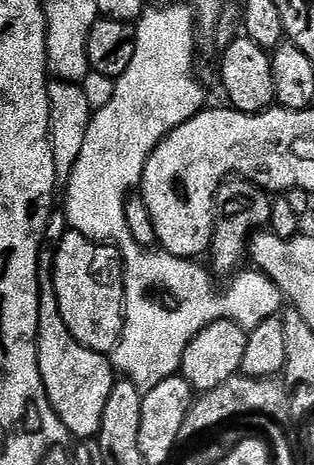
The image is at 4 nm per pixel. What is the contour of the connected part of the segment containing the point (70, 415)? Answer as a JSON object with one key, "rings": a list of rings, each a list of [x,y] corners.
{"rings":[[[43,249],[38,258],[38,363],[40,376],[48,400],[58,419],[64,424],[74,440],[94,440],[104,420],[104,404],[116,381],[116,371],[111,359],[105,354],[80,345],[68,330],[57,306],[56,284],[54,283],[54,253]]]}

